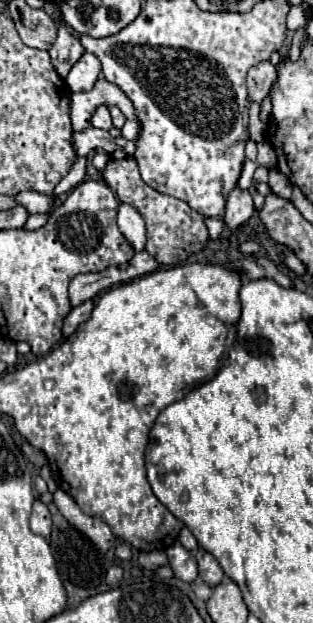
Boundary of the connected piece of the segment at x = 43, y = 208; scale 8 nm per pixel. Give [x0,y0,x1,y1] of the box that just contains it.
[16,192,56,216]

